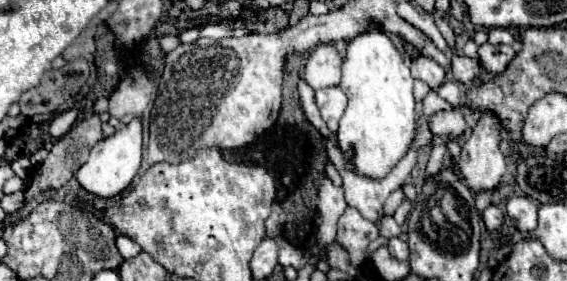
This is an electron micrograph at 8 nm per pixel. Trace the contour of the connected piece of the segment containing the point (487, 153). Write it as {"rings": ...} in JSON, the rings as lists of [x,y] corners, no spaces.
{"rings":[[[481,114],[479,124],[473,128],[469,140],[461,148],[461,154],[457,158],[457,166],[459,166],[459,172],[465,178],[465,182],[471,188],[473,194],[479,194],[479,192],[485,192],[485,190],[495,190],[499,186],[501,176],[507,170],[505,156],[499,150],[499,140],[501,140],[499,130],[501,130],[501,126],[499,126],[499,118],[497,116]]]}

